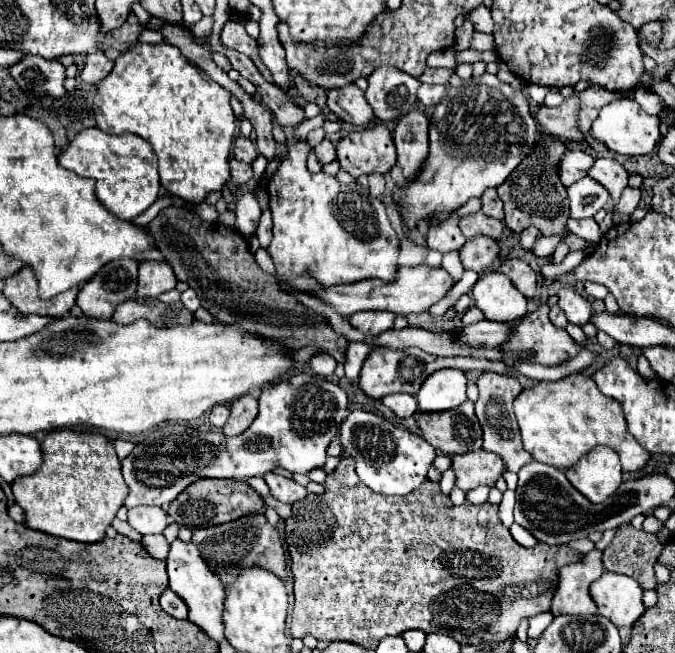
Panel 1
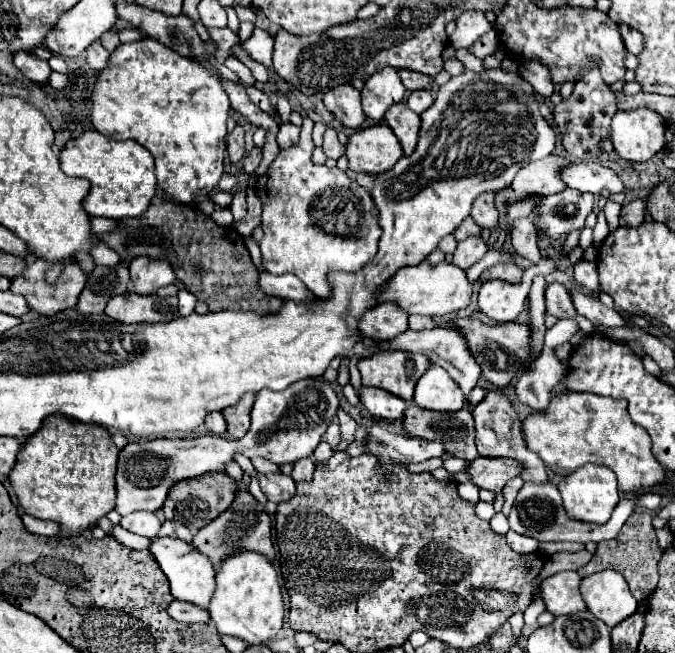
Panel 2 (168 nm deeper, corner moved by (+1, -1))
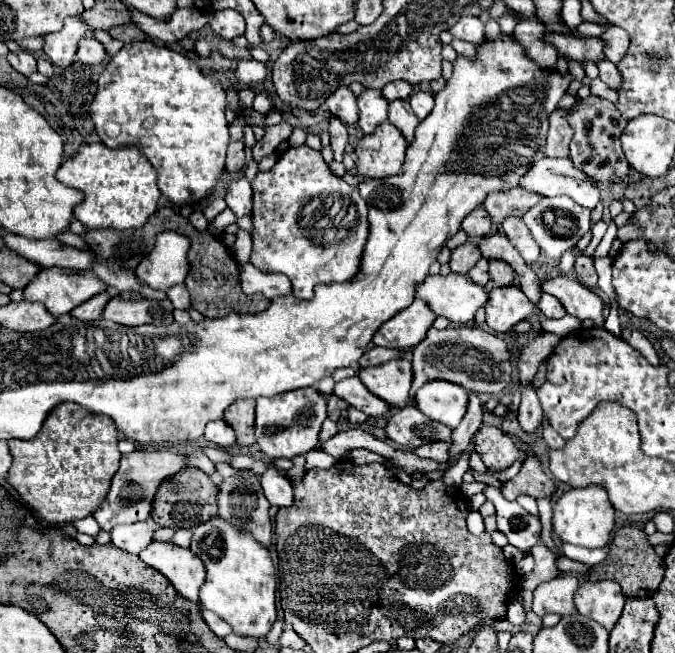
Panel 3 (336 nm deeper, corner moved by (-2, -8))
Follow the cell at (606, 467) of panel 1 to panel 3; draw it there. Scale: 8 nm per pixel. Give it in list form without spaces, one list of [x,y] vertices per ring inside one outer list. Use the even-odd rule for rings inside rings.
[[[590,484],[586,488],[572,488],[554,502],[552,524],[562,542],[584,548],[600,548],[606,546],[610,540],[610,532],[614,528],[614,506],[610,506],[608,494],[602,486]]]

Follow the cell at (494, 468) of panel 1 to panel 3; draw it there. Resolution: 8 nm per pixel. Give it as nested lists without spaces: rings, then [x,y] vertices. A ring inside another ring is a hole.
[[[528,456],[522,462],[520,472],[512,480],[502,482],[502,486],[500,486],[500,492],[506,500],[514,500],[518,494],[528,494],[532,498],[552,496],[554,490],[556,490],[554,480],[546,476],[546,472],[542,470],[536,456]]]

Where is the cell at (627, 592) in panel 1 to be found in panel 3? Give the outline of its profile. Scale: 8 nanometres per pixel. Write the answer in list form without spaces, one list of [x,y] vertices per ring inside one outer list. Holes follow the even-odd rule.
[[[600,580],[584,582],[574,594],[574,602],[580,614],[596,620],[606,630],[612,630],[622,616],[626,596],[622,594],[622,586],[618,586],[618,582]]]

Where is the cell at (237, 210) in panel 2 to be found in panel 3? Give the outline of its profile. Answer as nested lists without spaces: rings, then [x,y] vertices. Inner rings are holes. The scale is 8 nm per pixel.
[[[240,178],[228,186],[226,204],[238,218],[252,212],[252,188],[246,178]]]

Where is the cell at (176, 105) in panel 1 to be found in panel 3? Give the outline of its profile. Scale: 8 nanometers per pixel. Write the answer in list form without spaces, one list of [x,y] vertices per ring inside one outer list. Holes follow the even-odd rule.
[[[150,40],[126,44],[104,68],[102,92],[96,92],[90,112],[108,148],[140,144],[158,174],[160,192],[174,204],[196,204],[216,188],[230,138],[226,92],[182,52]]]

